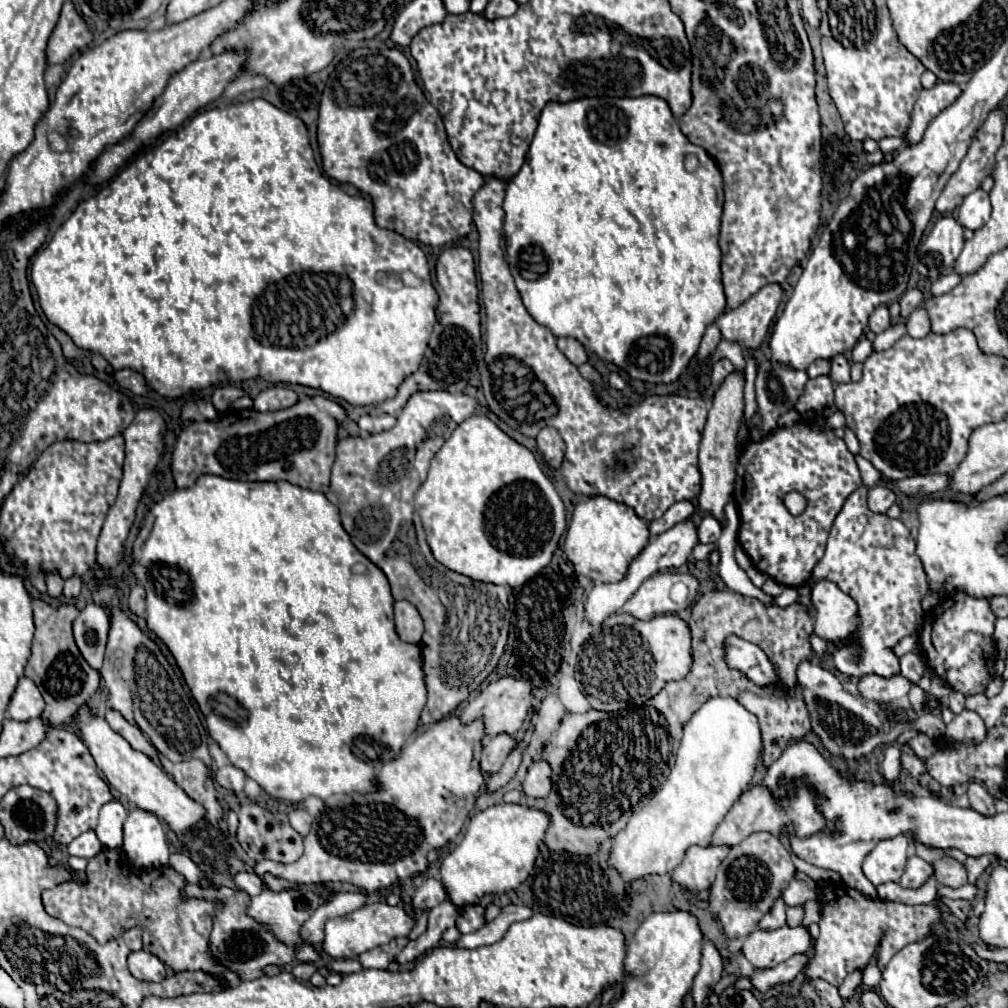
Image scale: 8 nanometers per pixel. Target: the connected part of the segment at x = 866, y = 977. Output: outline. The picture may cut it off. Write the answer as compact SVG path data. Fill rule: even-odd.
M875 950L873 958L871 958L871 962L869 962L869 966L865 968L865 974L863 974L863 986L875 988L879 984L879 980L881 980L881 970L877 966L877 950Z

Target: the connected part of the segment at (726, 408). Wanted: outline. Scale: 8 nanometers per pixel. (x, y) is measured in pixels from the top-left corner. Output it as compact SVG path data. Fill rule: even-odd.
M735 370L715 390L711 398L711 408L709 408L707 424L703 430L701 446L699 446L699 470L703 476L699 506L703 512L713 514L719 522L723 520L725 504L733 500L735 466L737 466L737 432L739 432L739 426L743 424L743 408L745 408L743 386L745 386L745 374L743 370Z

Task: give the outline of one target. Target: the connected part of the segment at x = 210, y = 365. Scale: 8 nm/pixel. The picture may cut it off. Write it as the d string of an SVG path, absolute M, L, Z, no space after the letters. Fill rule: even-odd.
M263 98L231 104L227 108L204 108L197 112L185 126L179 128L179 134L173 134L151 150L139 154L111 180L109 186L103 186L95 196L81 202L71 218L57 228L51 242L37 252L37 256L33 256L31 264L31 282L47 320L67 332L79 348L99 352L115 370L137 370L149 388L165 398L179 398L187 392L203 390L221 382L233 384L263 378L273 384L285 382L317 388L335 398L343 398L353 406L371 406L393 398L399 384L419 368L433 324L437 322L435 310L439 298L429 276L427 258L415 242L393 230L379 228L369 200L349 196L321 174L311 150L305 122L275 108ZM295 348L297 372L293 372ZM295 376L297 380L281 380Z

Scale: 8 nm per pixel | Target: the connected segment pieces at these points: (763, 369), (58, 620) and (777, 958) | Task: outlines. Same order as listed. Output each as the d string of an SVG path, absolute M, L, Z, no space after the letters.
M771 360L759 364L755 392L761 416L761 438L767 438L775 430L781 414L795 410L807 380L809 376L803 370L787 370L783 364Z
M33 600L33 614L35 614L35 638L29 662L25 666L25 674L35 680L37 688L43 694L43 700L47 704L43 718L53 726L65 726L71 724L79 706L89 702L91 696L97 692L99 672L85 662L73 640L71 624L79 616L79 608L73 602L51 606L45 600Z
M781 926L777 930L761 930L751 932L743 942L743 956L755 968L773 968L779 962L791 958L799 952L811 950L811 934L809 928L801 926Z

